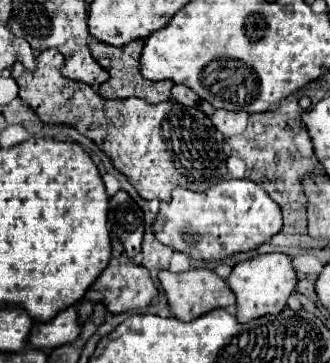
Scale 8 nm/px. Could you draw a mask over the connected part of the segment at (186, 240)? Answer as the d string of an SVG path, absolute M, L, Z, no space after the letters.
M223 179L203 193L173 187L173 199L161 203L153 221L157 241L191 259L221 261L241 251L257 249L283 227L279 205L249 179Z

